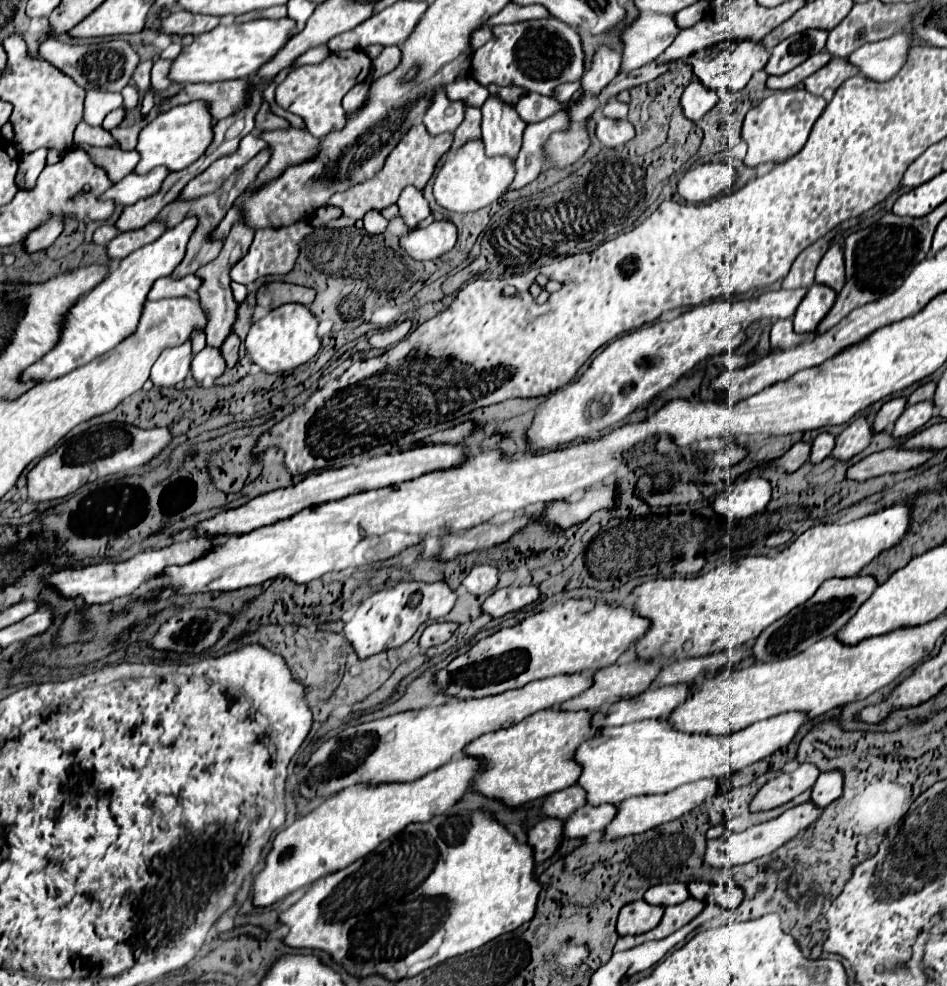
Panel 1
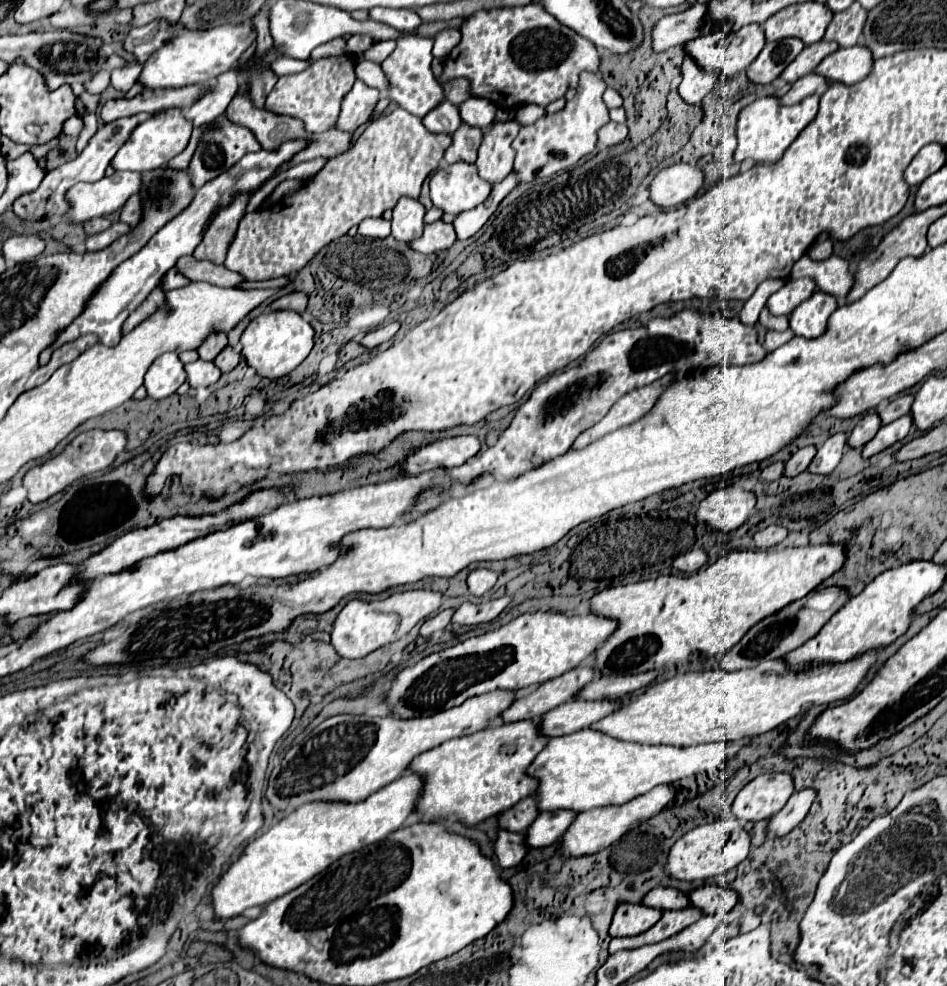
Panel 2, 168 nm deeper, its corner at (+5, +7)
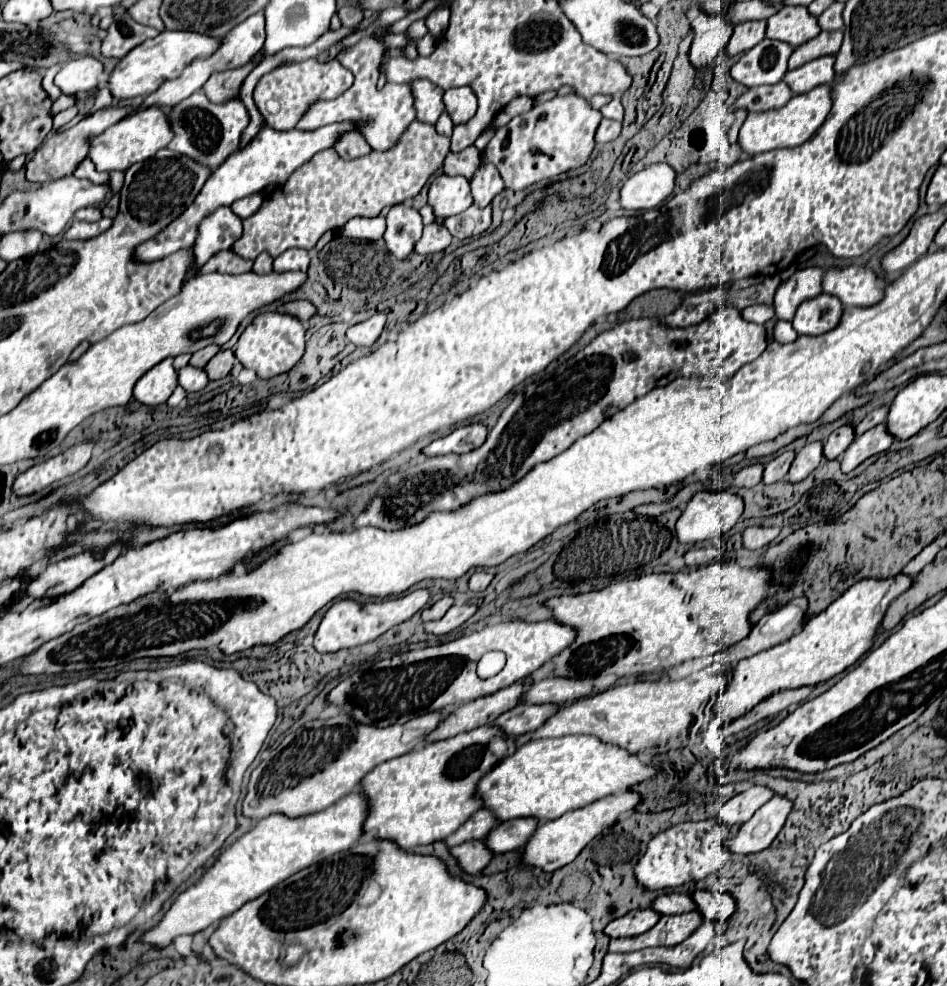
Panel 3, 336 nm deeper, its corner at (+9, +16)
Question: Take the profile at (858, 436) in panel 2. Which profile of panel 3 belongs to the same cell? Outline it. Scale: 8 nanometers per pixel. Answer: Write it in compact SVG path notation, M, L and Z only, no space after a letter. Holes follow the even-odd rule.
M840 426L828 436L828 440L824 440L824 458L826 460L840 458L840 454L852 444L852 440L854 440L852 426Z

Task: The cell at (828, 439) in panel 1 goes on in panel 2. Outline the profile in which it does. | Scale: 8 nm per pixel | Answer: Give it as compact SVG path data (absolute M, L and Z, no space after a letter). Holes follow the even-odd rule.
M806 445L806 447L798 449L798 451L796 451L788 461L786 461L784 475L794 477L794 475L798 475L798 473L806 471L806 467L810 465L810 461L812 461L812 457L814 457L814 453L816 453L816 445Z

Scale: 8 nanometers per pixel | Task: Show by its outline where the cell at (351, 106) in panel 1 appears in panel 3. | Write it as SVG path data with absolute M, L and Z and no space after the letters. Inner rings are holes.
M364 36L358 44L354 44L352 48L342 50L336 60L342 66L348 66L348 70L352 70L354 74L354 84L338 98L334 100L316 100L314 104L310 104L310 108L304 112L302 120L298 120L296 128L298 130L316 130L320 126L326 124L334 124L334 122L344 122L344 120L366 120L366 140L372 146L372 150L390 150L398 138L404 134L404 130L408 128L408 124L412 124L412 120L416 118L414 112L414 96L412 96L412 88L410 84L384 84L382 88L378 88L378 68L380 68L380 58L382 58L382 42L374 36Z

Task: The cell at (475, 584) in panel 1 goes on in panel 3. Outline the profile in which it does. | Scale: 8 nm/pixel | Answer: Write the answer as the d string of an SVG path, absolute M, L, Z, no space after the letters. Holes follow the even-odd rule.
M484 570L474 572L472 578L470 578L470 590L472 590L472 592L482 592L482 590L486 590L488 584L492 582L492 578L494 578L494 574L490 574L490 572L484 572Z

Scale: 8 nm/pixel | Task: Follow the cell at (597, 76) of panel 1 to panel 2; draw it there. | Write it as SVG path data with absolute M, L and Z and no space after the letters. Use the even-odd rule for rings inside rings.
M582 73L576 97L566 103L566 107L554 115L544 115L532 125L524 125L514 139L512 147L516 149L514 169L520 175L520 181L554 177L562 171L572 169L580 157L588 155L596 147L596 131L606 125L608 107L602 101L602 93L606 91L606 83L602 73Z

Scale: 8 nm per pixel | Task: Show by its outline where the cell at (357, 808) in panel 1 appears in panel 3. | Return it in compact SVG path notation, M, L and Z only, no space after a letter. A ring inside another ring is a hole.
M356 790L318 814L308 814L300 818L272 814L260 820L230 848L222 850L220 858L202 874L196 884L188 886L184 892L178 894L162 920L154 928L144 932L142 942L154 950L162 950L182 934L202 932L210 924L242 908L248 900L254 900L266 890L284 882L288 876L350 848L362 836L362 822L366 814L366 798Z

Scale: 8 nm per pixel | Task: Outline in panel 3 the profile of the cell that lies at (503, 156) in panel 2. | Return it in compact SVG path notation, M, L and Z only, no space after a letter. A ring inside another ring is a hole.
M480 164L470 186L472 186L474 204L480 208L486 208L494 200L494 196L504 190L502 178L500 178L498 170L494 168L494 164Z

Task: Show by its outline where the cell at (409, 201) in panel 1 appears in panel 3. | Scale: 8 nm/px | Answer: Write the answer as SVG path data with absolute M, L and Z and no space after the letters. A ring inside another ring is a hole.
M402 202L392 206L386 216L388 228L384 232L386 248L398 260L408 258L414 252L414 244L422 236L422 216L410 204Z

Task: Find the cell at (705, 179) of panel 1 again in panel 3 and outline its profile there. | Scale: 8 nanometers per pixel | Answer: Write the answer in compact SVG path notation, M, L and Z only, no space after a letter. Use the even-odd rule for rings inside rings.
M652 164L624 182L620 206L624 210L652 210L672 194L674 182L676 174L668 164Z

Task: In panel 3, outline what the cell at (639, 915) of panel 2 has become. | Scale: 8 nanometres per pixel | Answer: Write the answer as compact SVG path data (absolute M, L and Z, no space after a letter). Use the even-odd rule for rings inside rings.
M634 910L622 918L612 920L604 932L610 938L632 938L648 932L658 920L660 920L660 914L656 914L654 910Z

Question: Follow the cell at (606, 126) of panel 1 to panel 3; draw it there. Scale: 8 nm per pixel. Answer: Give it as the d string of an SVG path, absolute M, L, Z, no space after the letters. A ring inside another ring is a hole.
M604 118L604 120L600 122L598 130L596 130L596 142L598 142L598 144L606 144L606 142L614 140L614 138L620 134L620 128L622 128L620 122L606 120L606 118Z

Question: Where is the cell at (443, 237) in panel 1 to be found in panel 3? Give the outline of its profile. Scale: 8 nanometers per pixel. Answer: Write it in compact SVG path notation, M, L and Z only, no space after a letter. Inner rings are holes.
M432 222L432 224L424 226L424 234L422 234L420 242L416 244L416 252L422 256L436 254L436 252L446 250L450 246L450 242L452 242L452 236L446 230L446 226L442 222Z

